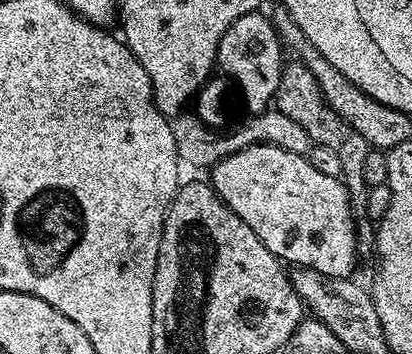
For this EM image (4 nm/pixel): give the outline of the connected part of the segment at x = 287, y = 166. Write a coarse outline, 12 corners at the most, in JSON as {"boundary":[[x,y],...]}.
{"boundary":[[279,146],[221,158],[208,181],[277,258],[349,278],[341,178]]}

